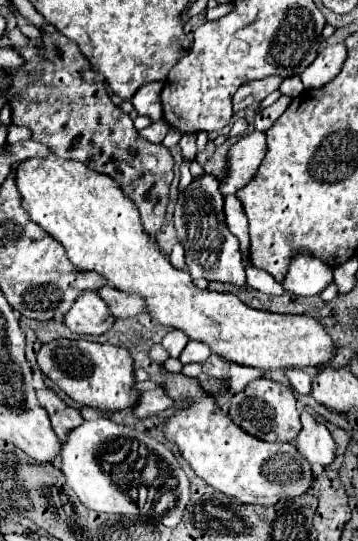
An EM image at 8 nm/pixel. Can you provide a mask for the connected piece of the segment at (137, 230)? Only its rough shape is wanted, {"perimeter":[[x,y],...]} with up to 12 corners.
{"perimeter":[[29,158],[29,218],[153,320],[259,370],[321,366],[315,318],[197,288],[111,176]]}

